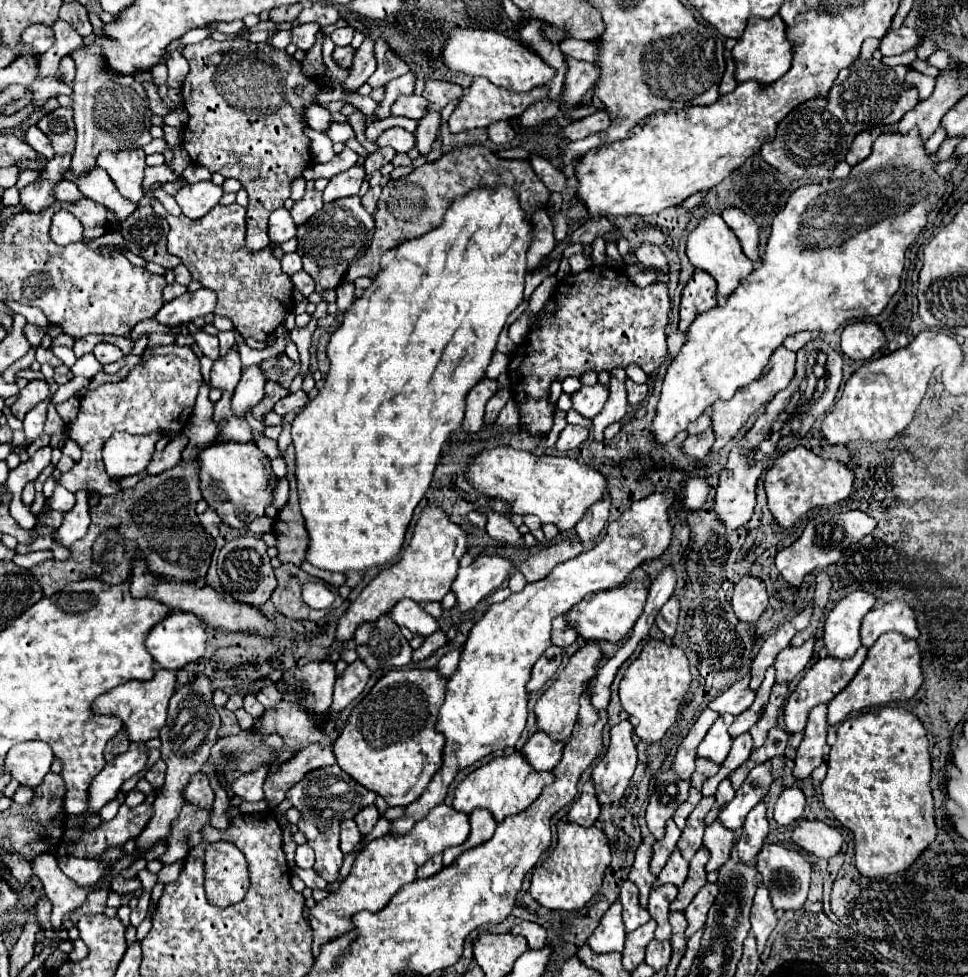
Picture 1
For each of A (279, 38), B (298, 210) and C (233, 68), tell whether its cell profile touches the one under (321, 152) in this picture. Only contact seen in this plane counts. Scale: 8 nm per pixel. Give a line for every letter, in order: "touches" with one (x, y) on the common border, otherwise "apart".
A: apart
B: apart
C: touches (309, 143)

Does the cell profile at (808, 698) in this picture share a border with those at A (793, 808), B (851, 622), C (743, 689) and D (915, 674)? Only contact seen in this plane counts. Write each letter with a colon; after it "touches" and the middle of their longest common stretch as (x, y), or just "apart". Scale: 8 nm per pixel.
A: apart
B: touches (845, 658)
C: apart
D: touches (853, 678)

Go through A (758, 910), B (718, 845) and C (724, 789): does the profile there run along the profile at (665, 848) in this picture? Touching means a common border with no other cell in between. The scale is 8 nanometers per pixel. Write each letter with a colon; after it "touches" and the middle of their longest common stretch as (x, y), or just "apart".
A: apart
B: apart
C: apart

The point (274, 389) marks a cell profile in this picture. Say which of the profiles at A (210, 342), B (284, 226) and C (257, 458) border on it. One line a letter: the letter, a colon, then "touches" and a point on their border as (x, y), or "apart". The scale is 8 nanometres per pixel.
A: apart
B: apart
C: apart

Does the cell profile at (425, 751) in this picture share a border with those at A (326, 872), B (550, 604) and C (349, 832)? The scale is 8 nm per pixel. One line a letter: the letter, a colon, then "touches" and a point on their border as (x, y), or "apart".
A: touches (355, 780)
B: touches (442, 747)
C: apart

